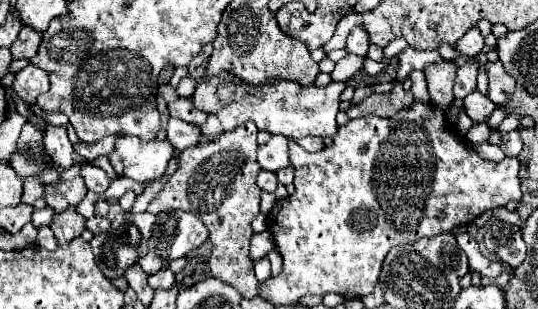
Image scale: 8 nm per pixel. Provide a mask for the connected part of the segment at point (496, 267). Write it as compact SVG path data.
M463 233L459 237L463 237L463 251L465 251L467 259L469 259L469 271L479 273L479 275L489 277L489 279L495 279L497 275L501 275L501 271L509 271L511 273L509 265L483 257L481 251L479 251L479 247L477 247L477 243L475 243L475 239L471 235Z

